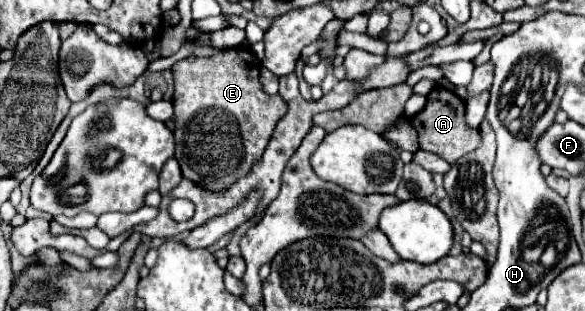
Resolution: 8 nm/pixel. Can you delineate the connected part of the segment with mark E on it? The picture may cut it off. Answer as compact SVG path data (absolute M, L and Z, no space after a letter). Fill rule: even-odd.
M225 49L211 59L187 57L173 65L175 93L173 93L173 123L175 123L175 159L183 177L209 189L223 191L231 187L239 177L251 171L251 165L261 159L261 153L273 137L277 121L285 117L287 105L279 95L265 95L259 83L261 63L249 49Z

